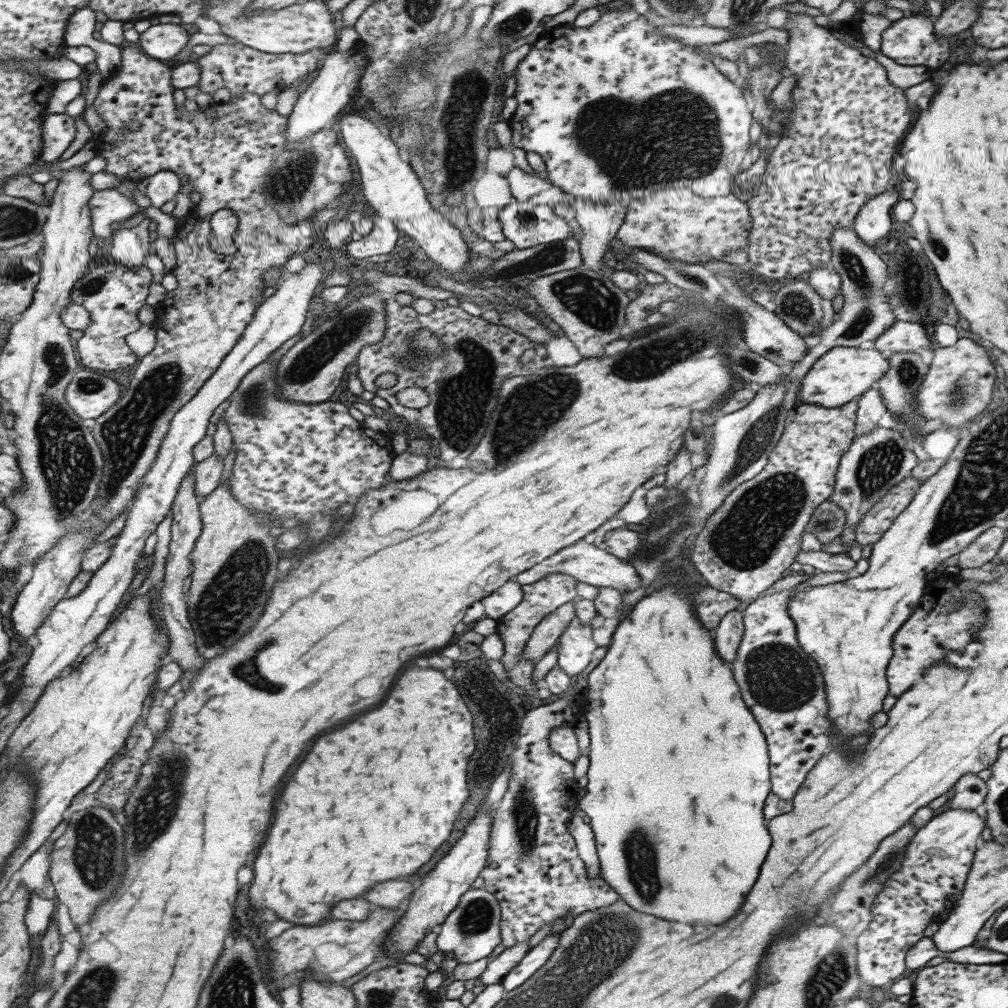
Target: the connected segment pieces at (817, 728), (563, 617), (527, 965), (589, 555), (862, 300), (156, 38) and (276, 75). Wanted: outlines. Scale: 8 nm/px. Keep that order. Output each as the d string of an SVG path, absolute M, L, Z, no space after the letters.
M815 572L813 576L802 580L793 588L753 600L741 611L744 629L730 669L745 706L749 708L759 725L759 730L763 733L769 760L770 793L783 801L792 801L806 774L835 742L832 724L826 715L828 706L825 700L824 682L817 663L801 650L796 641L795 625L787 613L790 601L788 598L805 587L841 582L847 580L845 578L847 572Z
M573 601L562 604L533 627L528 640L525 641L524 650L520 652L524 660L536 661L551 647L556 646L560 632L575 618Z
M558 933L544 937L535 947L531 947L523 958L500 980L504 992L509 992L523 984L540 966L547 962L548 956L558 943Z
M582 538L568 547L561 548L560 551L534 564L531 568L520 572L512 580L522 586L537 582L537 580L545 578L548 574L566 574L578 582L585 582L585 584L595 587L616 588L619 592L623 592L623 594L637 590L638 593L636 595L638 595L645 588L645 586L640 586L640 580L635 569L630 564L627 564L625 560L619 559L592 544L585 543Z
M838 228L830 236L831 259L829 268L833 268L840 278L840 290L843 296L841 310L835 315L833 323L821 331L821 346L829 350L834 346L857 347L861 342L874 340L896 322L893 306L887 301L883 284L887 280L885 262L878 258L864 242L857 238L852 228Z
M157 23L139 35L137 45L145 56L167 60L183 50L189 37L179 24Z
M237 42L213 46L204 56L199 57L196 63L200 68L198 90L207 92L210 96L217 88L227 88L231 95L253 93L261 97L269 91L278 93L284 87L313 75L319 67L319 61L313 58L309 51L301 54L273 55Z

